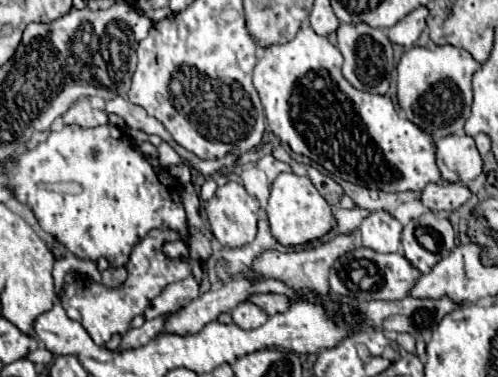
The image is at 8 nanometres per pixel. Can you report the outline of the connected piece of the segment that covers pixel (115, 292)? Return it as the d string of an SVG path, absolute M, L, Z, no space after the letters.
M155 229L151 231L131 253L129 259L129 275L127 281L119 289L107 289L101 283L95 283L91 277L77 277L63 295L63 309L71 319L77 319L77 313L81 315L81 325L89 331L95 343L105 345L113 333L125 333L131 327L133 317L143 315L145 307L151 303L153 297L157 297L169 283L181 281L191 275L193 261L179 259L171 261L165 259L161 247L165 241L175 241L179 235L171 229Z

